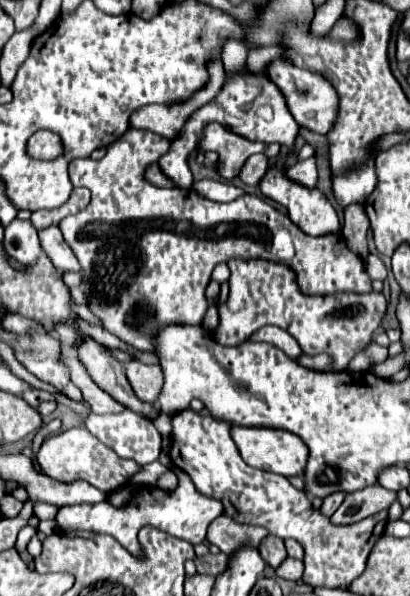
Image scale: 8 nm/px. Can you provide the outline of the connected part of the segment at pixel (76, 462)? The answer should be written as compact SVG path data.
M69 428L65 432L49 436L43 442L43 446L37 454L37 460L49 478L55 478L57 482L85 480L105 494L115 492L121 486L125 486L131 480L131 476L135 476L141 470L141 466L137 462L119 458L109 446L103 446L103 442L99 442L85 428Z

